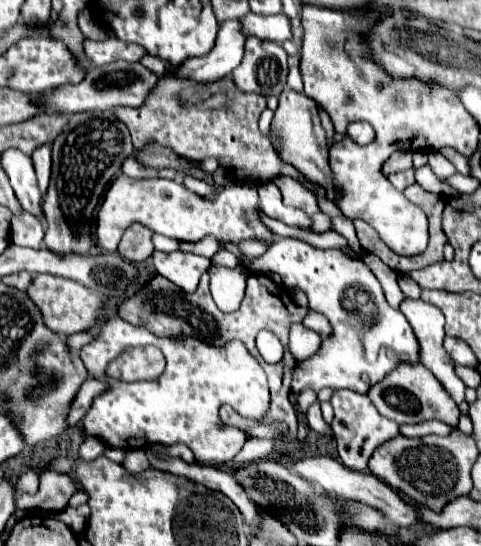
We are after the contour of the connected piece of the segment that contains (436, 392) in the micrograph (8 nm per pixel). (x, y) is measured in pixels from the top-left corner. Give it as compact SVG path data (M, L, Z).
M399 364L389 376L385 376L379 384L375 384L369 394L371 402L377 406L377 410L387 416L389 420L395 420L399 424L421 424L427 420L441 420L451 426L457 426L459 422L459 408L453 402L453 398L445 392L445 388L437 382L437 378L425 370L421 364Z

